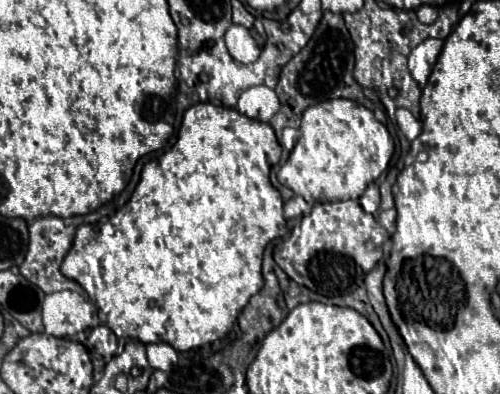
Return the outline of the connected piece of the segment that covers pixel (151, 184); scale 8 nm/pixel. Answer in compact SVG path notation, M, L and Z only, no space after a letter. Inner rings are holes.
M199 102L191 106L181 122L179 138L159 160L151 160L143 166L141 180L131 196L131 200L117 212L105 224L83 224L77 228L73 248L65 256L61 264L61 272L79 282L83 290L87 292L89 300L96 302L99 320L114 332L118 337L128 337L132 340L141 340L143 344L151 342L167 342L173 344L179 352L187 352L191 348L199 348L203 344L215 342L223 338L235 324L239 312L249 302L249 298L263 288L262 259L263 253L273 239L286 235L289 230L283 215L284 200L277 188L273 188L270 182L270 172L273 165L279 163L281 158L281 146L275 135L275 130L265 122L251 120L237 112L235 108L223 108L213 106L211 102Z

